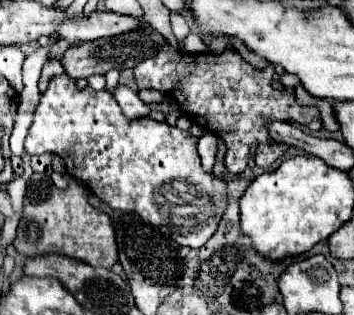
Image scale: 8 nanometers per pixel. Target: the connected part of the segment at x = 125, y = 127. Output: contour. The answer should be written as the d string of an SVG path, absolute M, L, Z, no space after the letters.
M66 73L54 77L48 89L40 95L40 103L34 111L34 121L28 129L24 149L28 155L60 155L68 173L82 181L106 205L118 211L140 215L154 227L160 227L160 231L164 231L178 245L188 245L192 249L202 247L216 231L222 211L226 209L226 183L224 179L202 171L196 139L192 139L188 131L168 127L166 123L158 123L150 117L126 119L116 99L108 91L94 91L90 87L78 91Z

